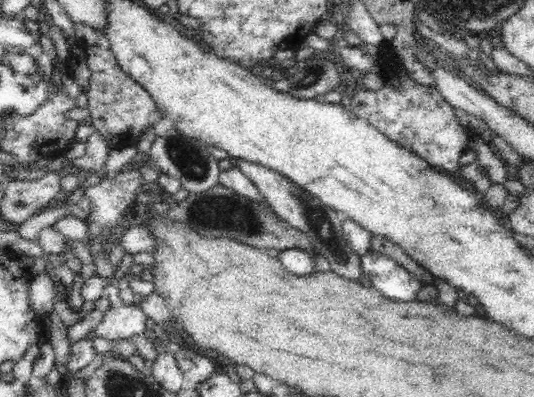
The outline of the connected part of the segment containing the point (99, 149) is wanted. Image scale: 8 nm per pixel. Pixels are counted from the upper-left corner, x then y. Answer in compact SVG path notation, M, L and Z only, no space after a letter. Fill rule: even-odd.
M94 130L85 142L85 154L79 159L73 160L77 171L82 174L95 173L100 176L100 179L110 179L118 177L116 172L108 172L104 165L106 165L106 157L111 148L104 140L103 137Z

